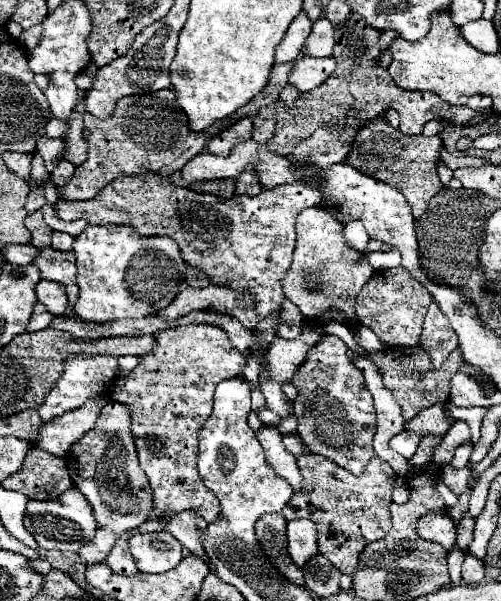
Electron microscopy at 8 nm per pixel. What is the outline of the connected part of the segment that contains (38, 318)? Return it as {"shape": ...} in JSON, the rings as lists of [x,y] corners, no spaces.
{"shape":[[[36,303],[36,307],[34,307],[34,315],[32,315],[30,323],[28,323],[28,331],[40,331],[40,329],[48,327],[52,319],[54,319],[54,315],[52,315],[42,303]]]}

